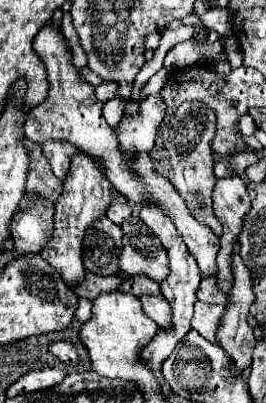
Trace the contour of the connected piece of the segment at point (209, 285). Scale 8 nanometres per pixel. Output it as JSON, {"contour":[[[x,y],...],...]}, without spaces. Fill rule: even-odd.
{"contour":[[[205,276],[205,278],[201,278],[201,284],[199,284],[199,288],[197,288],[197,298],[199,298],[201,302],[227,306],[227,296],[219,292],[215,276]]]}

